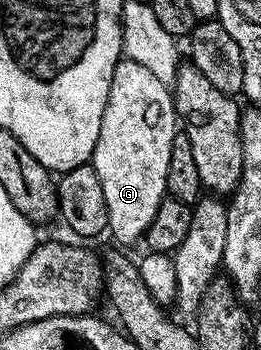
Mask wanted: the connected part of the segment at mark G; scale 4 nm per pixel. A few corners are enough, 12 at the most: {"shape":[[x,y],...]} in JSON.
{"shape":[[114,67],[90,164],[121,246],[168,192],[178,132],[169,86]]}

